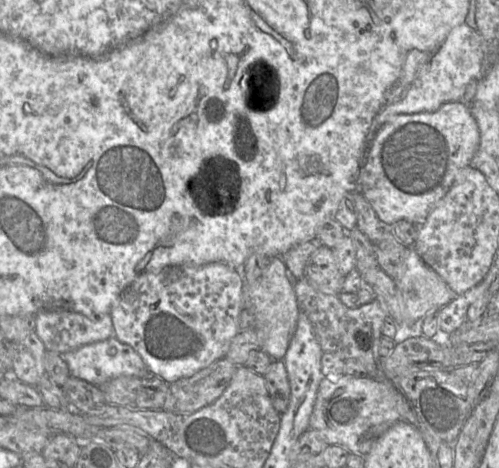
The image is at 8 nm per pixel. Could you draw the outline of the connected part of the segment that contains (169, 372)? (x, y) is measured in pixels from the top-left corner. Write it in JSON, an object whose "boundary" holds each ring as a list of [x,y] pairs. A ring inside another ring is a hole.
{"boundary":[[[214,262],[202,266],[171,266],[162,269],[158,273],[147,274],[139,277],[123,290],[110,313],[113,322],[114,337],[116,337],[120,342],[130,345],[143,359],[151,374],[158,376],[168,384],[172,384],[181,378],[193,376],[200,370],[226,356],[231,342],[240,332],[239,316],[243,308],[244,281],[239,274],[239,268],[234,268],[222,262]]]}

